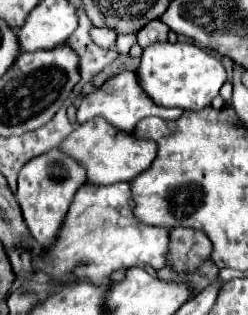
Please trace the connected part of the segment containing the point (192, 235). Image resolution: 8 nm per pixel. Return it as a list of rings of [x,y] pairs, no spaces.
[[[176,227],[170,231],[170,249],[168,263],[176,267],[176,271],[192,271],[204,261],[208,261],[212,253],[212,241],[204,231],[190,227]]]

